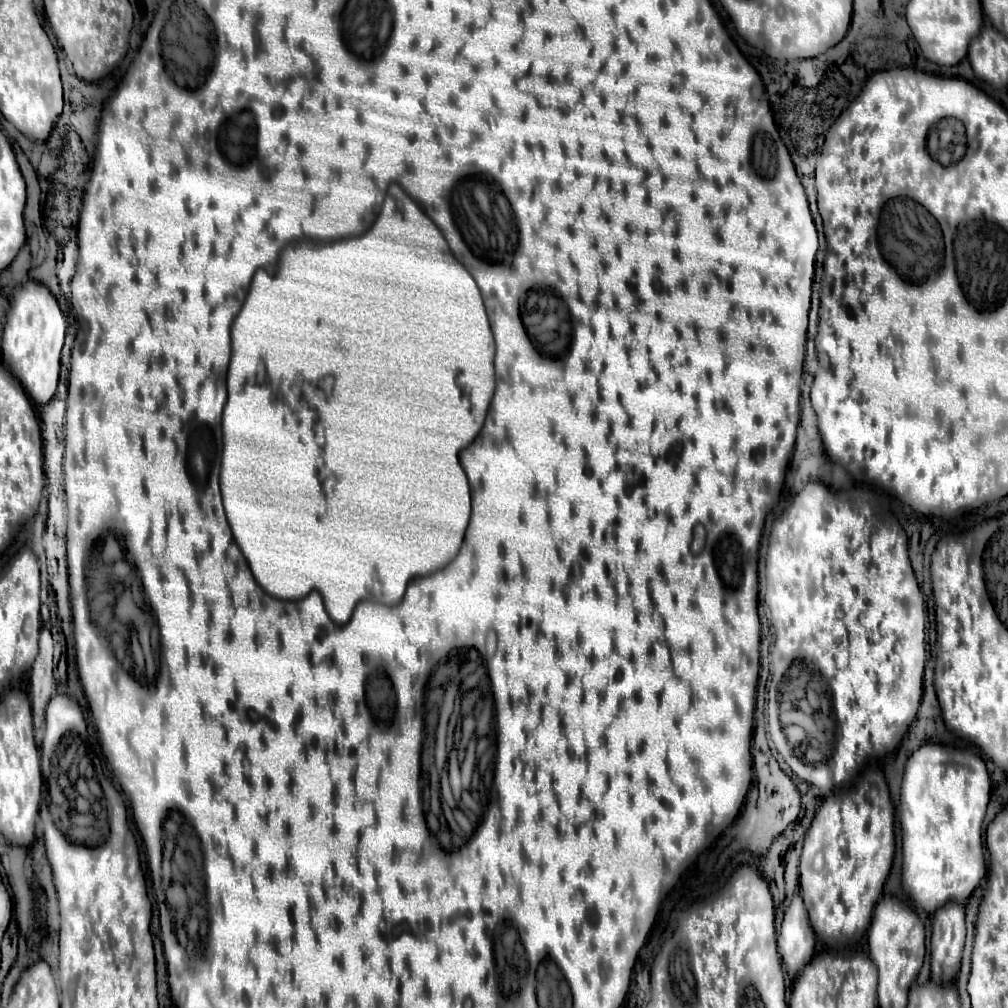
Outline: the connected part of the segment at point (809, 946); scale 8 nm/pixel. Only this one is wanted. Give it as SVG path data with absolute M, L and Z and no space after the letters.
M796 892L784 914L784 922L778 934L778 952L790 976L796 976L796 972L812 958L814 946L814 930L810 926L802 896Z

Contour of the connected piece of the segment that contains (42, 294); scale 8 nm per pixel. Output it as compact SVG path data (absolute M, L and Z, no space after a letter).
M28 280L18 286L9 302L6 326L2 336L2 360L20 380L24 390L36 404L46 404L58 386L60 350L66 336L66 316L48 286Z

